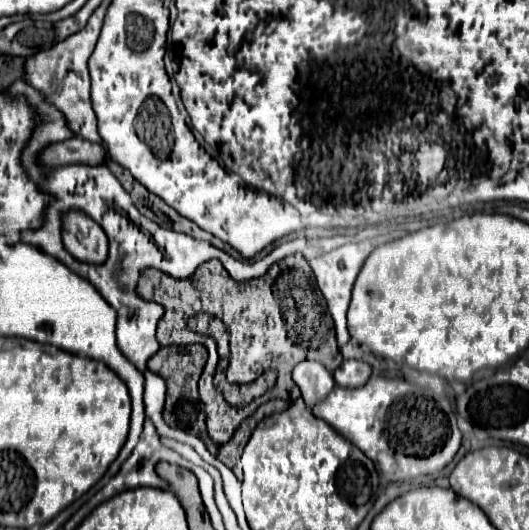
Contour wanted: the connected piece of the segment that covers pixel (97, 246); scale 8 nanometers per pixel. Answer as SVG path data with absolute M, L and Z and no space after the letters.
M63 212L63 244L71 256L81 262L105 262L107 236L103 228L83 212Z

